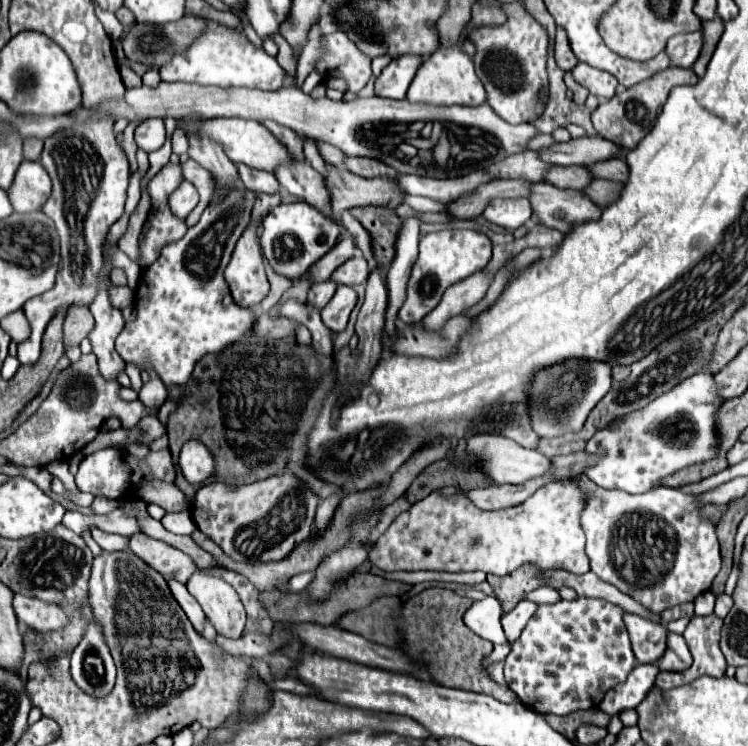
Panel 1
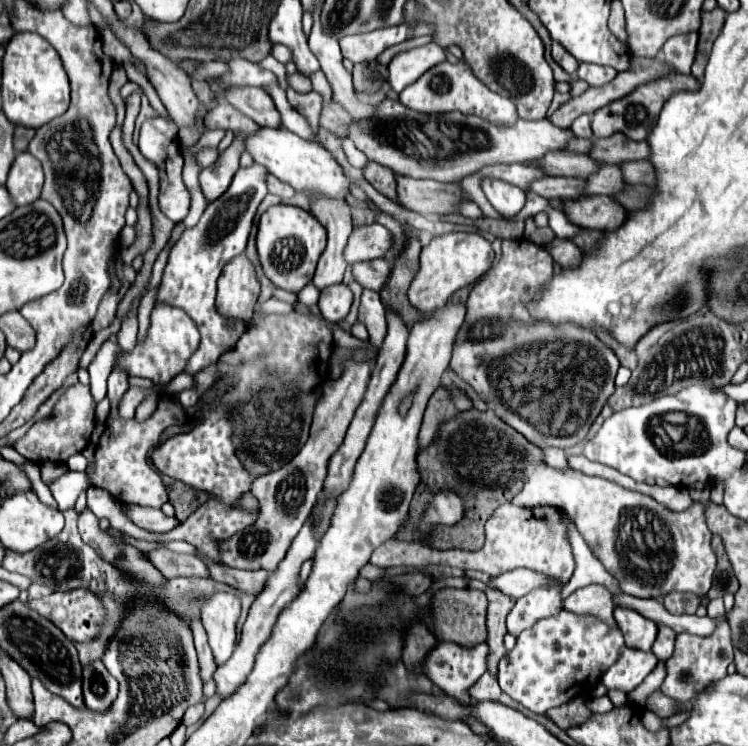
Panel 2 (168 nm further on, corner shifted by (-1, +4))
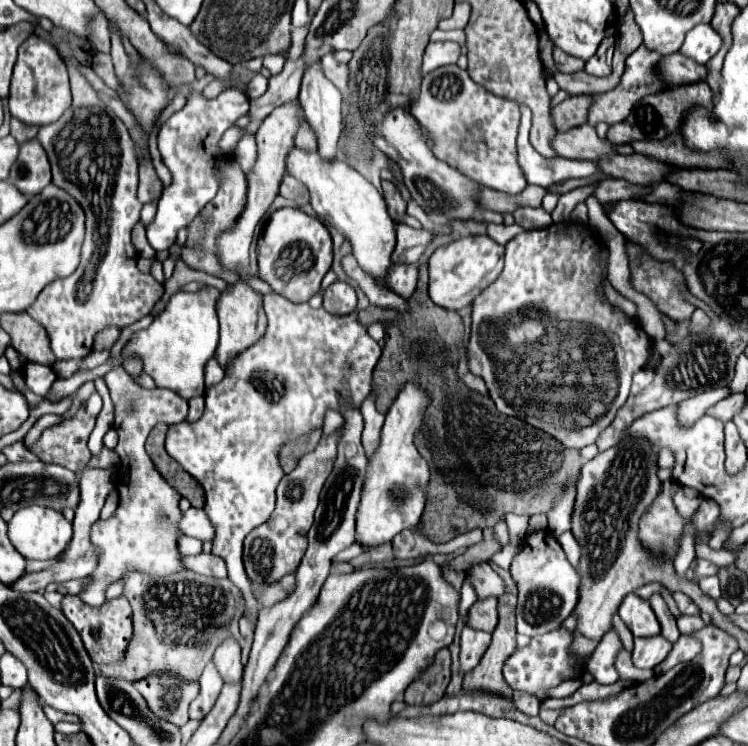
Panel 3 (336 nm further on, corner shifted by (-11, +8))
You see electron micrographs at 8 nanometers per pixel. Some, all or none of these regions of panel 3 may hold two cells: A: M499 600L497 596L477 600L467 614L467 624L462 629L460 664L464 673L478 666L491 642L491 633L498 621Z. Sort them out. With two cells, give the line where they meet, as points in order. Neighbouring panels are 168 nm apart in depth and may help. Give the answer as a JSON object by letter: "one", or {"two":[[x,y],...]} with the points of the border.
{"A":{"two":[[466,624],[478,629],[490,633]]}}

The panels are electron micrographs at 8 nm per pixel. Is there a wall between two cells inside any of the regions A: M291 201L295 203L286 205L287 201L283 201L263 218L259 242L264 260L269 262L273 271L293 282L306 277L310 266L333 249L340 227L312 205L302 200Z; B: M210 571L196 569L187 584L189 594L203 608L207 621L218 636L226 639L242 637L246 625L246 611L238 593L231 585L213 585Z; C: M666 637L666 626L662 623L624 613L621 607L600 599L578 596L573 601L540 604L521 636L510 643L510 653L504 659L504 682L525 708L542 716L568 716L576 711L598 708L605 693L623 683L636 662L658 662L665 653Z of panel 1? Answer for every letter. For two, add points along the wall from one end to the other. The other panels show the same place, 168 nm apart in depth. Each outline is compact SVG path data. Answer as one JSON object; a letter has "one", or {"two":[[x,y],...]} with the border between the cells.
{"A":"one","B":"one","C":{"two":[[624,613],[622,621],[636,661]]}}

